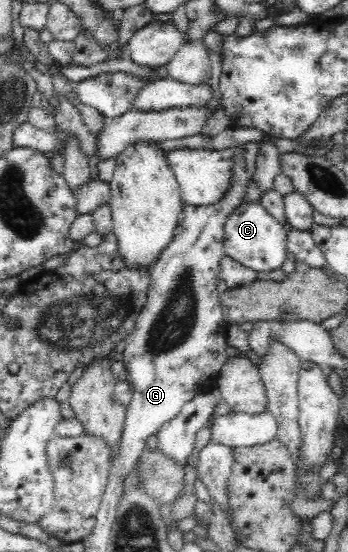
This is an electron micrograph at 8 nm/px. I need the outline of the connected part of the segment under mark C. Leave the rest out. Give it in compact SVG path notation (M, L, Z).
M246 201L231 211L224 221L223 251L225 256L258 273L279 274L284 260L288 257L287 230L273 218L259 201Z

